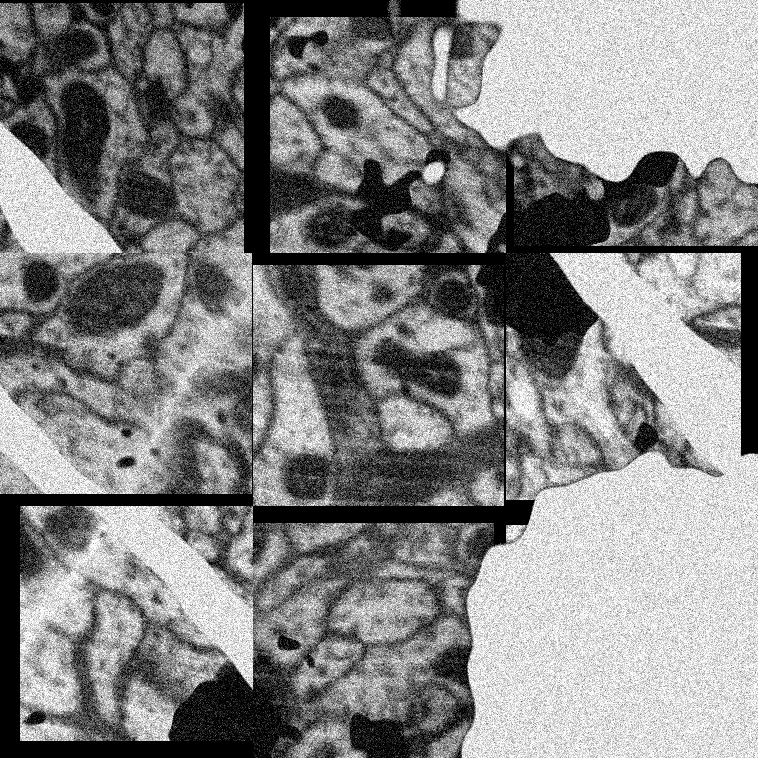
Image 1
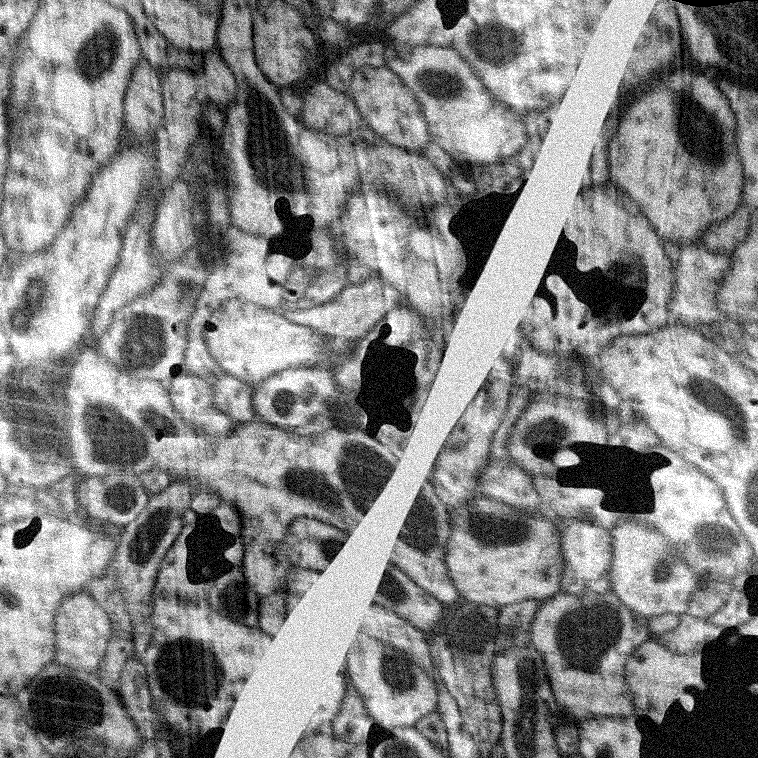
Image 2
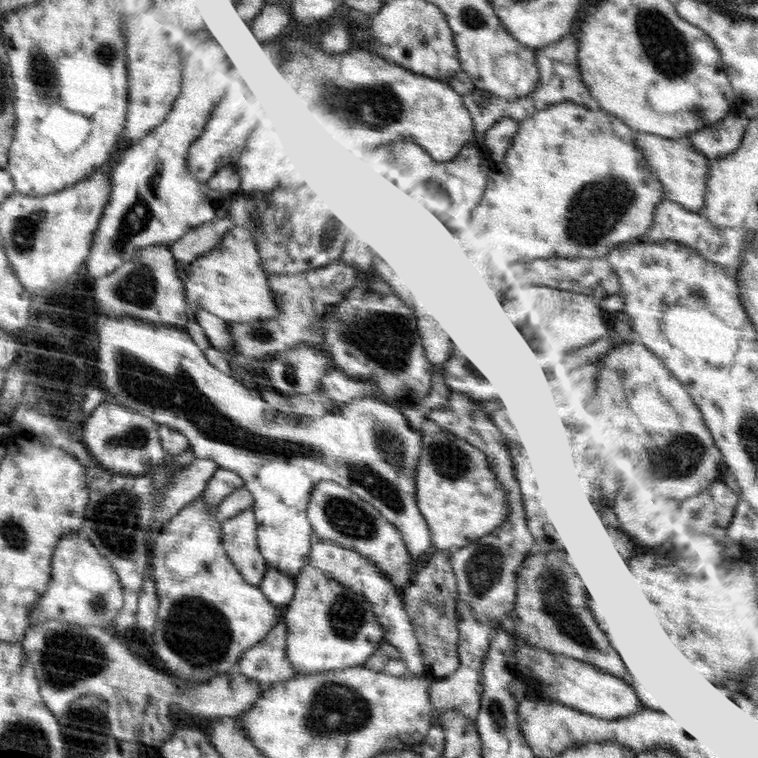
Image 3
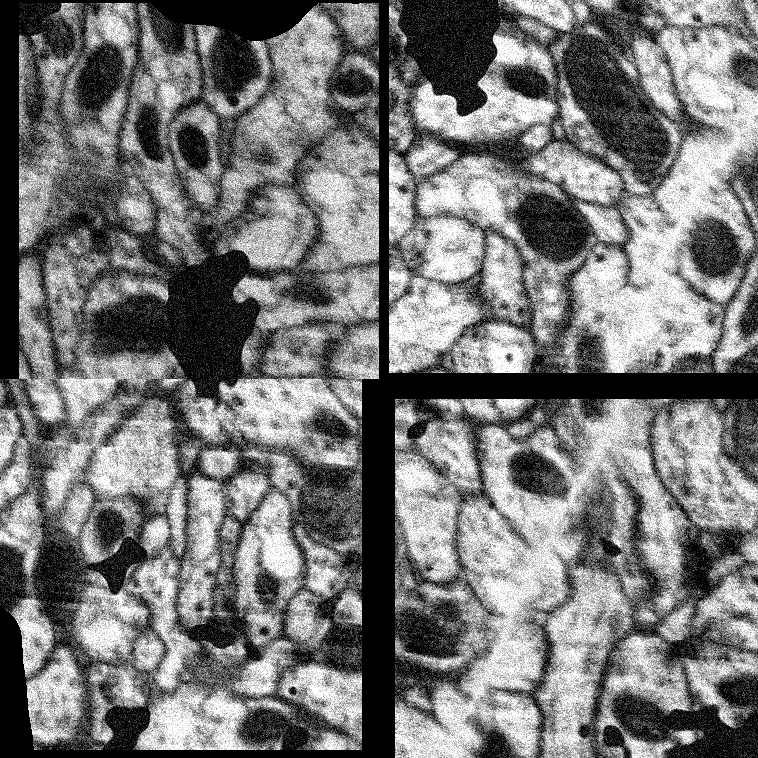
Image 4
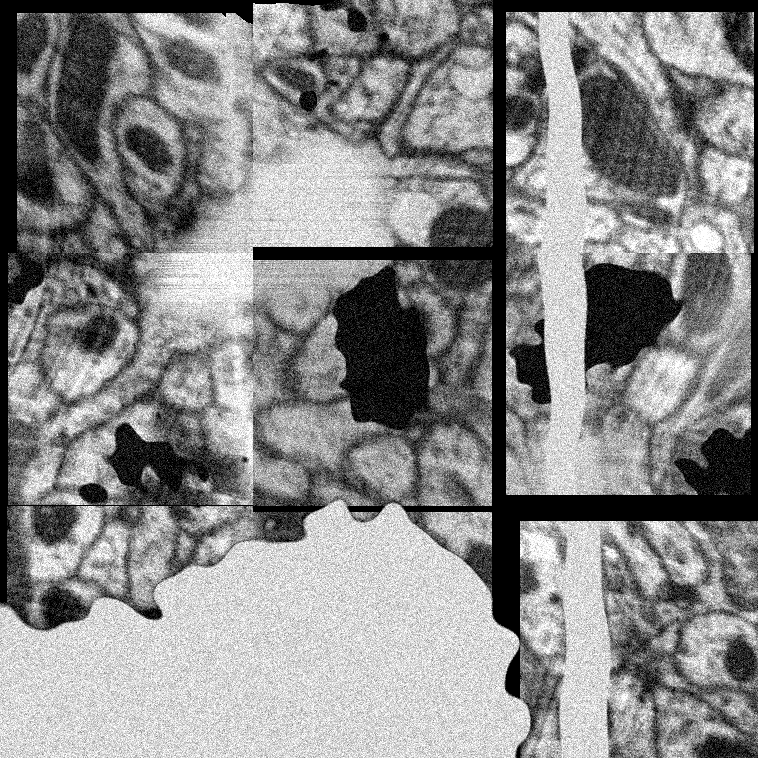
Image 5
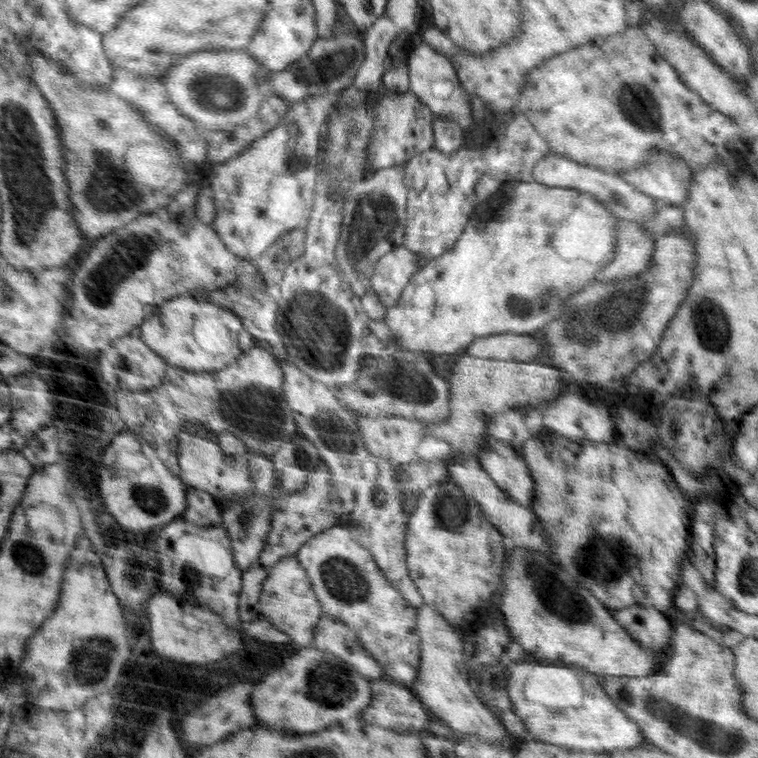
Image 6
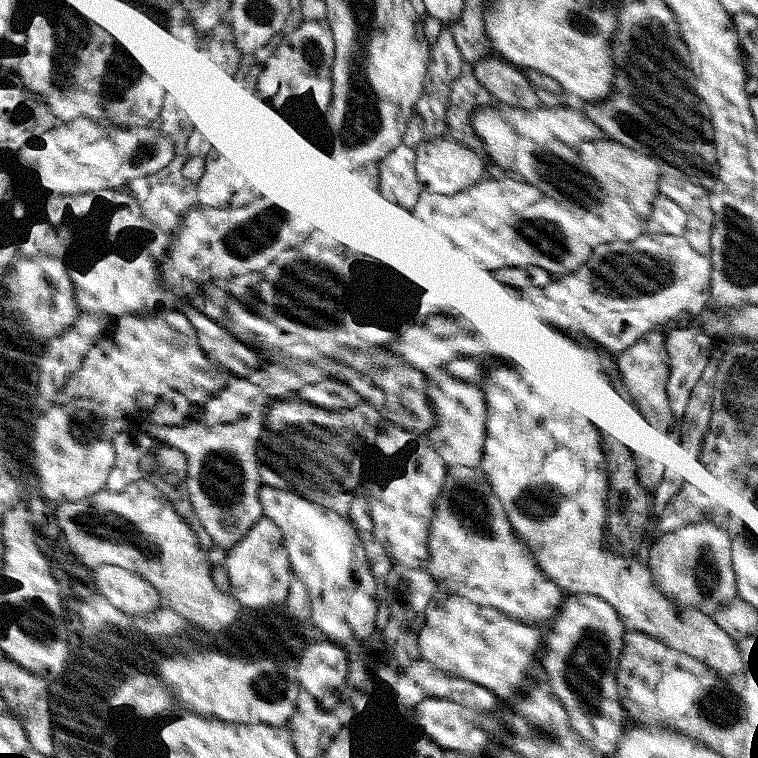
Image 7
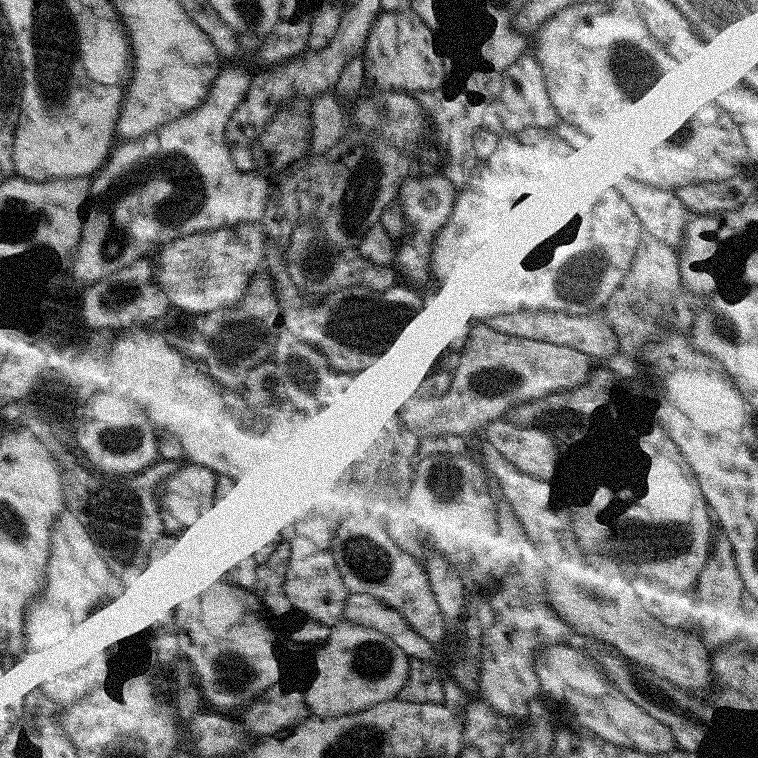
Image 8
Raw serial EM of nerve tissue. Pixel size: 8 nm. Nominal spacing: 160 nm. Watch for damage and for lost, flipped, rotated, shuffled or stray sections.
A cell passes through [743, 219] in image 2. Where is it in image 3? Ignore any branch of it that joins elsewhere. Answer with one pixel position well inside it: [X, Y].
[713, 143]

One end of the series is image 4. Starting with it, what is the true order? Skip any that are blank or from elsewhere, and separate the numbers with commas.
4, 5, 7, 1, 6, 8, 3, 2

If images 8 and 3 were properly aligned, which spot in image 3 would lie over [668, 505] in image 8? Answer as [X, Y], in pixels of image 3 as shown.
[661, 427]

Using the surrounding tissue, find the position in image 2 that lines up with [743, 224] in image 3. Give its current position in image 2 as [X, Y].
[732, 320]

